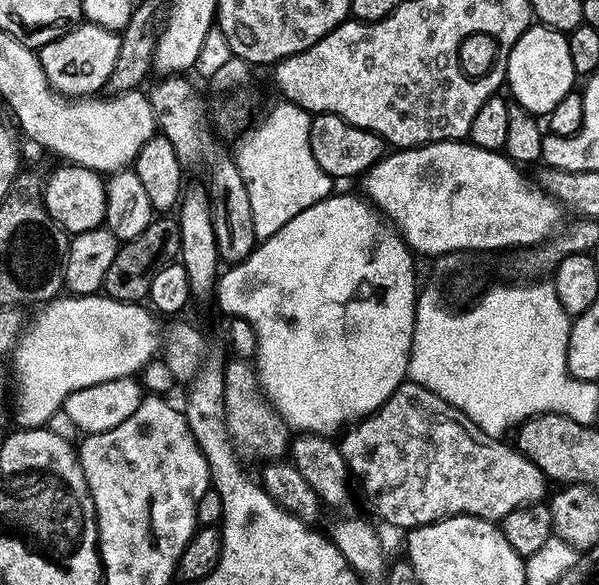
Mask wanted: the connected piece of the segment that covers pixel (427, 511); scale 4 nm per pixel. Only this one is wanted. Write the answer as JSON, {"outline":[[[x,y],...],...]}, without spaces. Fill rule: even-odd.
{"outline":[[[404,383],[376,415],[352,431],[342,441],[342,451],[351,475],[364,483],[381,518],[396,528],[425,528],[450,516],[477,516],[483,520],[503,522],[520,509],[539,505],[545,499],[543,496],[549,495],[549,478],[530,458],[522,455],[519,447],[512,445],[511,448],[504,444],[508,442],[503,439],[486,434],[466,413],[450,406],[421,384]]]}

